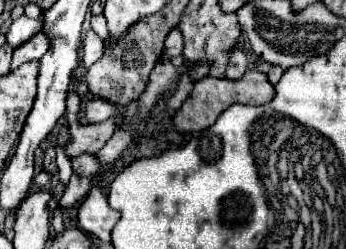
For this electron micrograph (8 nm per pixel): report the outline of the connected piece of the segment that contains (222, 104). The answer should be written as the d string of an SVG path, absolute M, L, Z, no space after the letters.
M249 69L245 73L245 77L241 77L241 81L229 81L229 79L213 79L213 77L205 77L201 81L195 83L193 91L189 93L187 101L181 105L181 109L175 113L173 117L173 127L179 133L195 133L195 131L203 131L207 127L211 127L217 117L231 105L235 103L243 103L243 105L265 105L269 101L273 101L275 97L275 89L269 83L267 75L263 75L257 69Z

